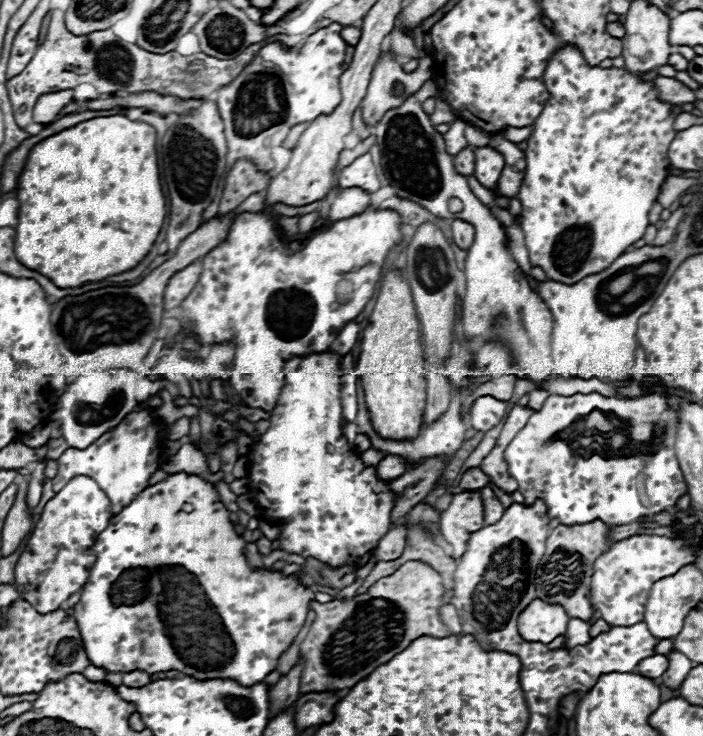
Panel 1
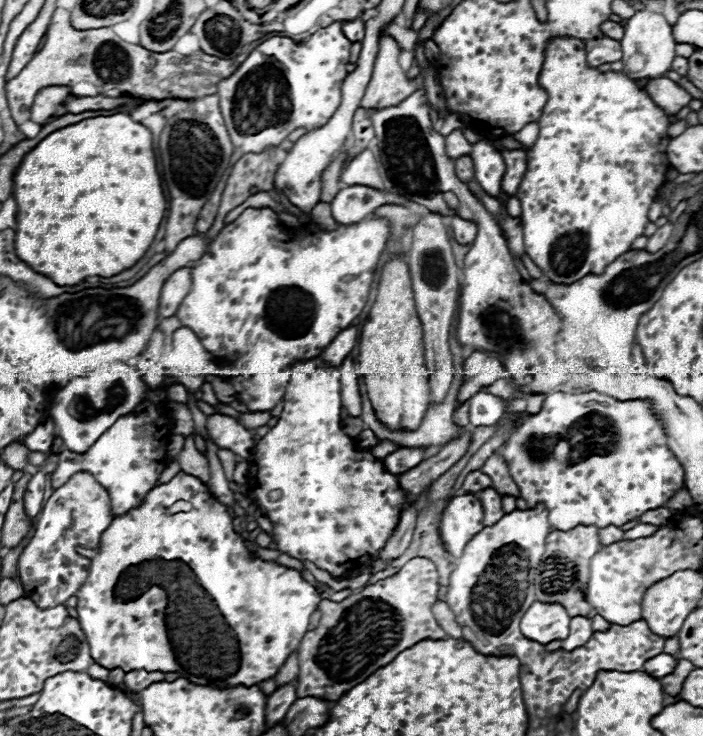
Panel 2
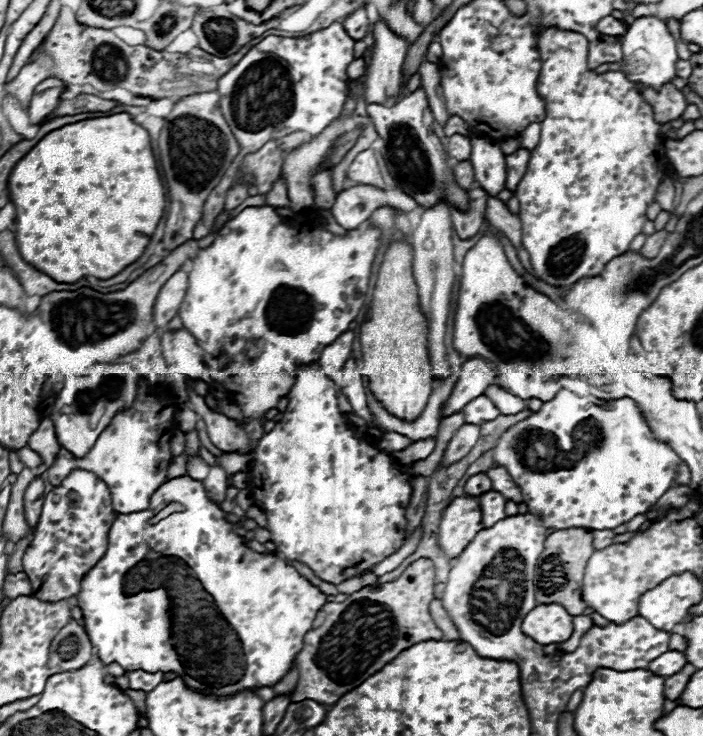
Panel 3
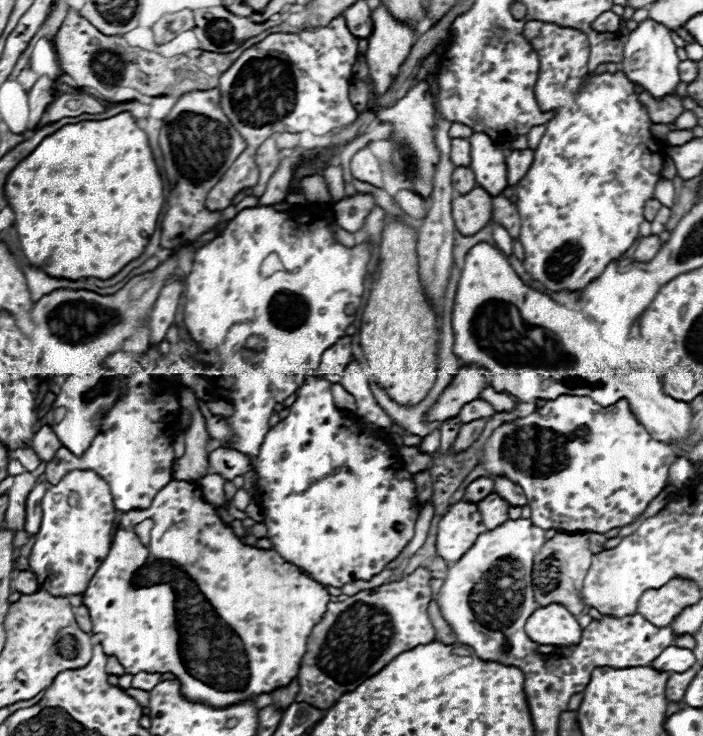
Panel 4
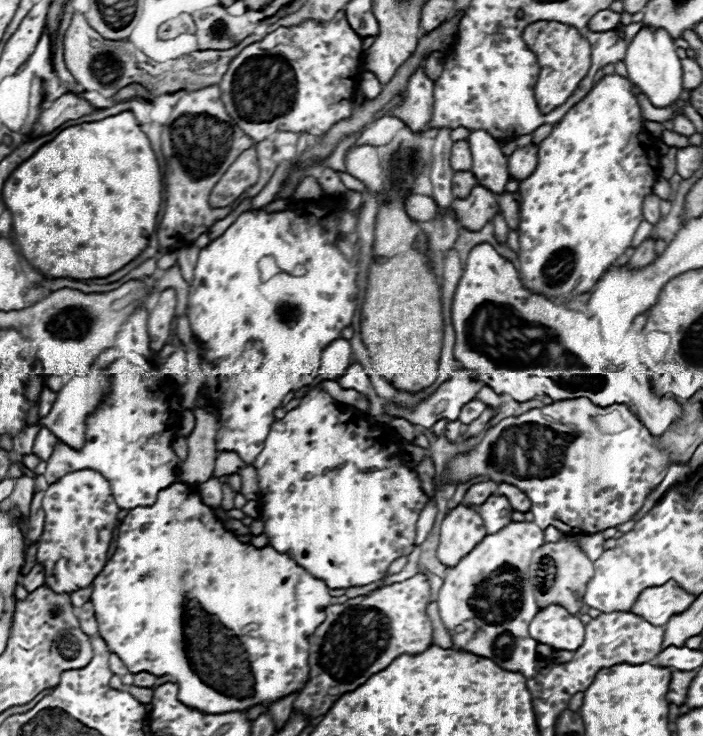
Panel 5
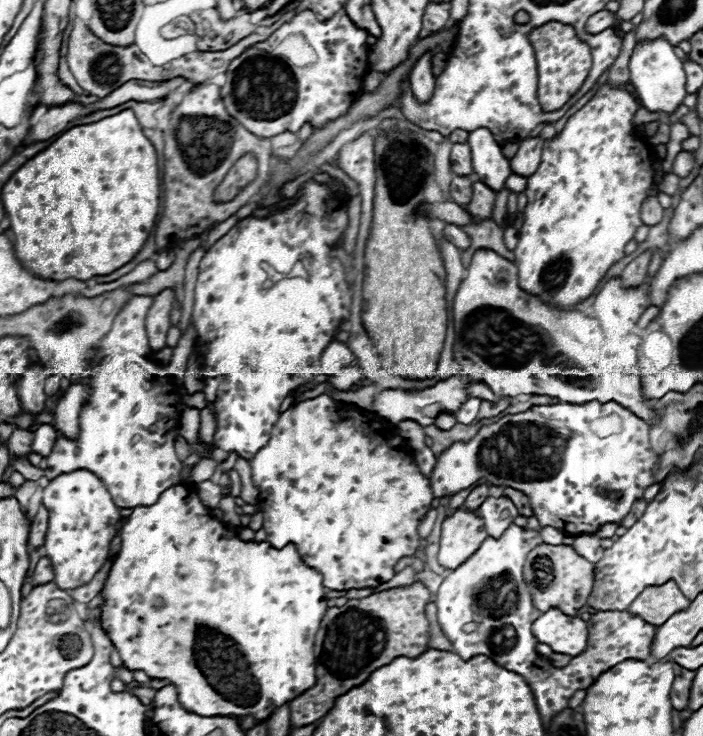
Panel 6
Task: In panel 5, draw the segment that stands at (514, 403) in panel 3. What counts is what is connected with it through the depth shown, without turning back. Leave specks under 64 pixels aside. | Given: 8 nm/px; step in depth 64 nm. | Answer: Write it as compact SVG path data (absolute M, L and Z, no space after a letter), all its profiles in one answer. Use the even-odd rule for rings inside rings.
M486 384L480 388L480 392L476 394L476 398L478 398L478 400L482 400L484 404L488 404L488 406L494 406L494 408L502 406L502 404L508 400L506 396L500 396L500 394L492 392L492 388L488 388Z

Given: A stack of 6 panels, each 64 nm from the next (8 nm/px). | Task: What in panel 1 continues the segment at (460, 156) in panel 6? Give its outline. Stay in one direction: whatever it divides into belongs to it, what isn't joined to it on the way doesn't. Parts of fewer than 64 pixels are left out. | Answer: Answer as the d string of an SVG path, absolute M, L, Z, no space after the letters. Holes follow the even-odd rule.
M456 120L452 122L450 130L444 134L444 142L446 142L446 152L450 156L456 156L460 150L464 150L468 146L466 138L464 138L464 128L466 128L466 122L462 120Z

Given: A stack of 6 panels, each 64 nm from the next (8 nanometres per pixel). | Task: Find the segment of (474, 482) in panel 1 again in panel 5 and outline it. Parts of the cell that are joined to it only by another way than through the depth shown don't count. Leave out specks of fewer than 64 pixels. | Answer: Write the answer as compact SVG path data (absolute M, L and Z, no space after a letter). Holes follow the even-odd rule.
M488 480L488 482L474 484L474 486L470 486L470 490L466 492L462 504L466 504L466 506L480 506L480 504L484 504L484 500L486 500L488 496L494 494L496 488L498 488L498 484L496 484L496 482L490 482L490 480Z

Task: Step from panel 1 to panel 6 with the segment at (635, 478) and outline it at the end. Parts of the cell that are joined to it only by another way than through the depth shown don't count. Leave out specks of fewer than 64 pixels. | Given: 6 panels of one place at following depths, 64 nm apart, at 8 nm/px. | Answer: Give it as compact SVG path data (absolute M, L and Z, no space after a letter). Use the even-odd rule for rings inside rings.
M590 400L586 404L572 404L572 402L558 402L558 404L550 404L550 406L534 406L526 412L518 412L518 414L508 414L504 418L500 418L498 422L494 424L482 424L478 428L478 432L468 440L468 442L456 442L452 444L450 448L446 448L438 460L436 460L436 466L432 470L432 492L436 498L442 498L442 496L454 496L456 492L476 484L478 480L484 480L486 484L490 486L500 486L500 488L514 488L514 490L520 490L524 492L528 498L530 498L530 506L534 510L534 516L540 520L540 526L554 526L566 534L572 534L572 536L578 536L578 534L594 534L600 526L604 526L606 522L620 522L632 508L632 502L642 498L642 492L644 488L648 488L650 484L654 484L654 476L652 476L652 468L656 464L656 454L652 452L650 448L650 438L648 438L648 424L638 418L636 414L632 414L628 408L616 404L616 402L598 402L598 400Z

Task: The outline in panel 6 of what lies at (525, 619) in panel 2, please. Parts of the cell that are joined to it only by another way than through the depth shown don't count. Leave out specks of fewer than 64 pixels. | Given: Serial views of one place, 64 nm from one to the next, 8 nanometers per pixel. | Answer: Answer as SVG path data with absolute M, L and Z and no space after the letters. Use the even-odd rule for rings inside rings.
M558 608L544 612L534 624L532 634L558 654L578 656L588 648L588 628L580 616L566 616Z

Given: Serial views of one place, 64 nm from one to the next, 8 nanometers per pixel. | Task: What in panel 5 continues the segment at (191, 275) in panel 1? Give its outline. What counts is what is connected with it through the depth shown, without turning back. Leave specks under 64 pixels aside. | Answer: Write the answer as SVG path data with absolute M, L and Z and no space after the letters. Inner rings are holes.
M166 288L158 294L156 306L148 314L148 336L150 336L150 348L158 352L164 344L168 344L170 338L170 324L174 318L176 308L176 292L174 288Z

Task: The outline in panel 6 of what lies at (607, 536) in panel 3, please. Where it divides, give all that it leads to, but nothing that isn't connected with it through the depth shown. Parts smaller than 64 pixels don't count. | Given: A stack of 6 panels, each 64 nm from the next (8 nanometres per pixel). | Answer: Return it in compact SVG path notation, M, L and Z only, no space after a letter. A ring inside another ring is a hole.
M596 534L592 536L576 536L574 538L574 544L576 552L580 552L580 556L584 556L590 564L596 564L600 558L602 558L602 552L604 548L600 546L600 538Z

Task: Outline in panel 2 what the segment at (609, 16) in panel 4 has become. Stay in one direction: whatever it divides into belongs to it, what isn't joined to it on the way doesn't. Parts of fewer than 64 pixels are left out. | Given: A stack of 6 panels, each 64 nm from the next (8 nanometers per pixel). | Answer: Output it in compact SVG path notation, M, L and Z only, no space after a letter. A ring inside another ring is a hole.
M606 20L604 24L600 24L600 30L602 30L602 34L606 34L614 40L622 40L622 36L624 36L624 26L618 22L612 22L612 20Z

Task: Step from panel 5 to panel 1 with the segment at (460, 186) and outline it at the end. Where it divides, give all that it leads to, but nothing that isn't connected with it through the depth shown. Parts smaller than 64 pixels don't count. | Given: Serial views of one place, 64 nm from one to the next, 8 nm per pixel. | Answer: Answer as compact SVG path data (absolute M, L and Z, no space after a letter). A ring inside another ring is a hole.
M468 146L466 150L462 150L460 154L454 156L454 166L458 174L464 176L472 176L474 174L474 148Z

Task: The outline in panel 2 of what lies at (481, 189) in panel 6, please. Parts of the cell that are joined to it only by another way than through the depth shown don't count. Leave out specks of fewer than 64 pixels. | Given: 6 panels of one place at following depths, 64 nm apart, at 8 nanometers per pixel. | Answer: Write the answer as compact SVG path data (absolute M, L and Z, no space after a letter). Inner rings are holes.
M452 216L452 232L454 232L454 238L460 242L460 244L472 244L472 240L476 238L476 232L478 232L478 224L472 222L472 220L464 220L460 216Z

